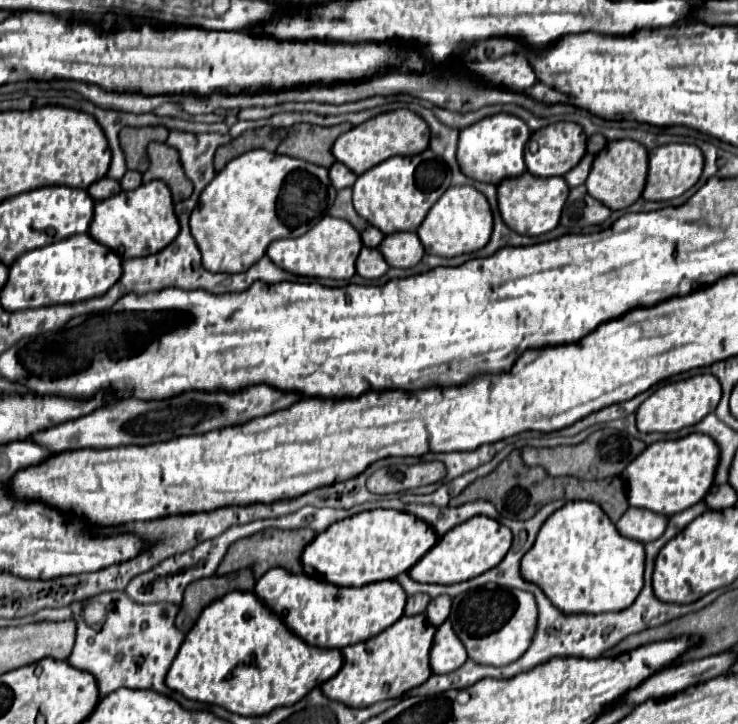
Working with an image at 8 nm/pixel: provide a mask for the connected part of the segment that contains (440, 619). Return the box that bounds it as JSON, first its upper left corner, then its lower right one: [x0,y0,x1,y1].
[425,596,451,626]

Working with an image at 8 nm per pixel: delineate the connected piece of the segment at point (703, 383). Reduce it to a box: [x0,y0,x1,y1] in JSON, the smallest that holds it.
[637,374,721,432]

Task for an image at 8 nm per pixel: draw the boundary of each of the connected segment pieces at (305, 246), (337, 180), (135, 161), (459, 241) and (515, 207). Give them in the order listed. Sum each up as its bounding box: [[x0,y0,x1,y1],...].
[[267,216,363,280],[329,162,357,190],[119,126,167,172],[417,186,493,258],[497,172,569,236]]

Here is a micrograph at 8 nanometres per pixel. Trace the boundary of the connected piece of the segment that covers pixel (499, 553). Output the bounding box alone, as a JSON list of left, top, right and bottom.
[407,516,511,584]

